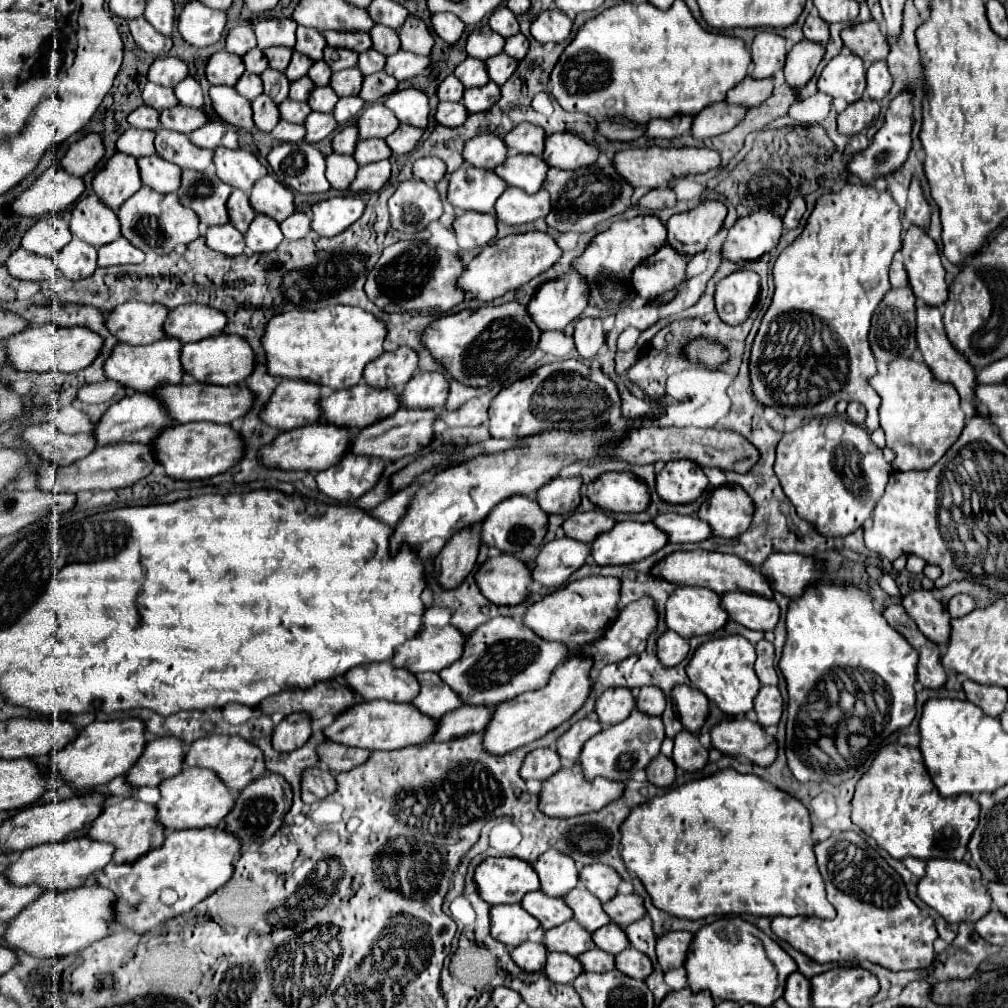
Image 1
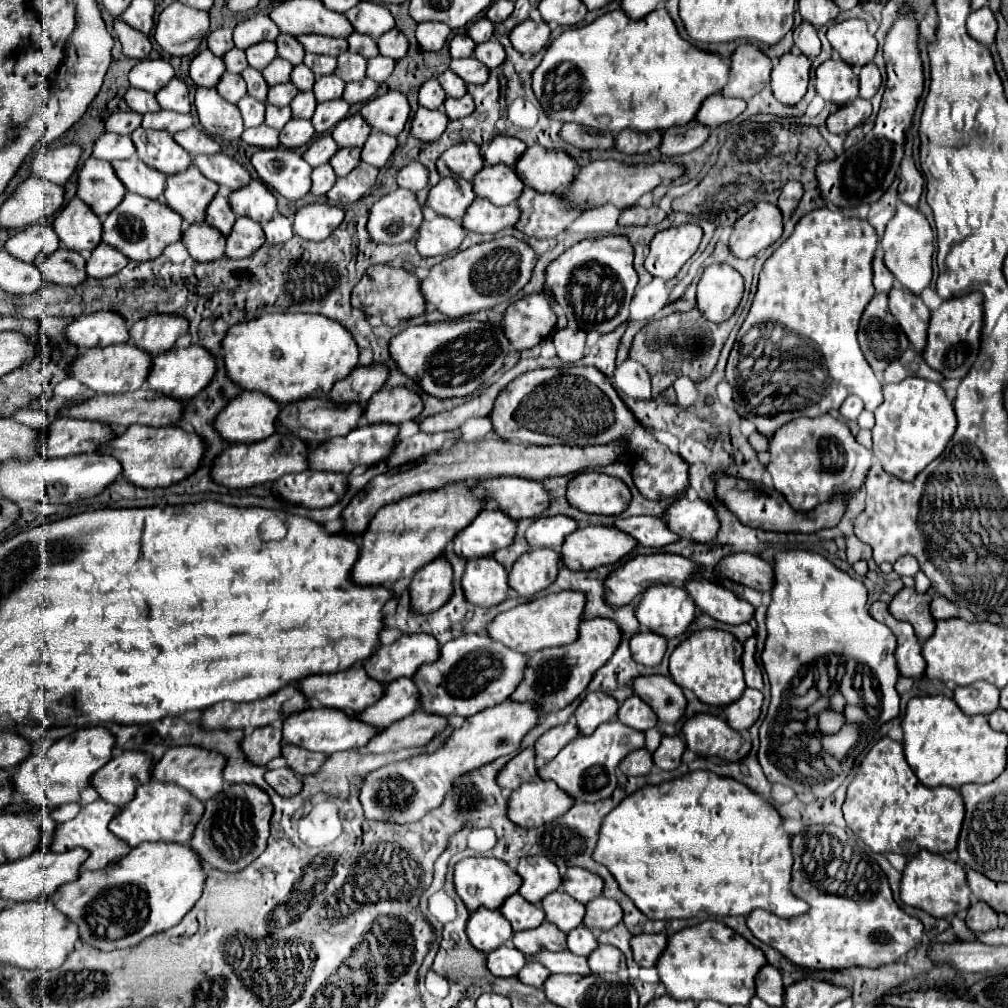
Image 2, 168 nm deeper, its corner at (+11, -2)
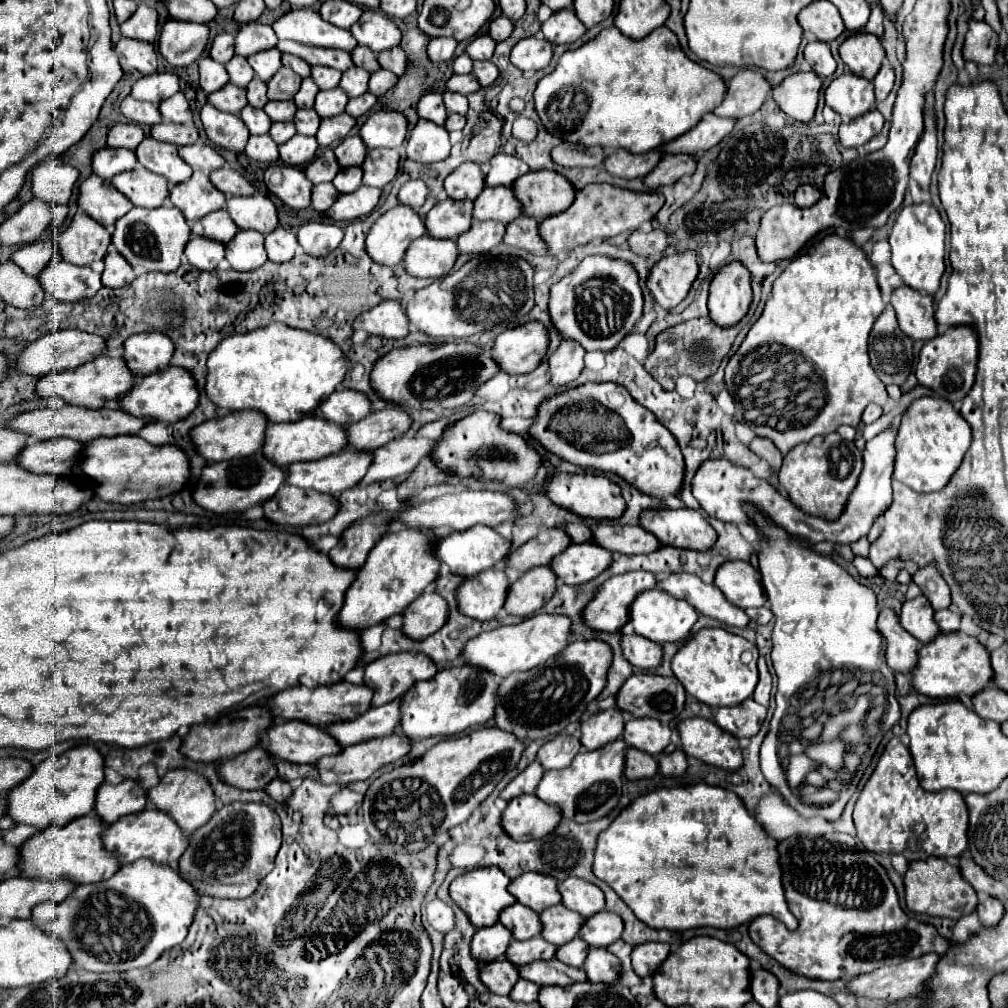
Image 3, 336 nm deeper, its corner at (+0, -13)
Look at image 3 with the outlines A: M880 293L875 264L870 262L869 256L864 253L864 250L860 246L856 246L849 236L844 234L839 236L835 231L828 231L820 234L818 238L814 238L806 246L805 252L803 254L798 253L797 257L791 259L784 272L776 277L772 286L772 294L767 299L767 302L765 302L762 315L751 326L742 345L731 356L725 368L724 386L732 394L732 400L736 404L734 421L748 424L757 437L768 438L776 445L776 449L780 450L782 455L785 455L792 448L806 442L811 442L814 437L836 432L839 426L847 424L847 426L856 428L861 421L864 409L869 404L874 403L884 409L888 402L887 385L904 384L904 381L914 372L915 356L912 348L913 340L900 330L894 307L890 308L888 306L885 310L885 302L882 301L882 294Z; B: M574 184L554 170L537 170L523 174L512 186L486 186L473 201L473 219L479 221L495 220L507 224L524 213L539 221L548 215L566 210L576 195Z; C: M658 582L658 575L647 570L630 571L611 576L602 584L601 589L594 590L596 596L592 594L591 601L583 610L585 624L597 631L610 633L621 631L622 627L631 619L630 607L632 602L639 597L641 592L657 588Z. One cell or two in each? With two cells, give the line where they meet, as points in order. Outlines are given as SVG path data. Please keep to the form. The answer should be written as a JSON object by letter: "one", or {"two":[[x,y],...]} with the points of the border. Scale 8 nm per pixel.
{"A":{"two":[[884,309],[877,316],[869,331],[868,357],[871,368],[886,385]]},"B":{"two":[[512,187],[513,193],[519,199],[523,212]]},"C":"one"}

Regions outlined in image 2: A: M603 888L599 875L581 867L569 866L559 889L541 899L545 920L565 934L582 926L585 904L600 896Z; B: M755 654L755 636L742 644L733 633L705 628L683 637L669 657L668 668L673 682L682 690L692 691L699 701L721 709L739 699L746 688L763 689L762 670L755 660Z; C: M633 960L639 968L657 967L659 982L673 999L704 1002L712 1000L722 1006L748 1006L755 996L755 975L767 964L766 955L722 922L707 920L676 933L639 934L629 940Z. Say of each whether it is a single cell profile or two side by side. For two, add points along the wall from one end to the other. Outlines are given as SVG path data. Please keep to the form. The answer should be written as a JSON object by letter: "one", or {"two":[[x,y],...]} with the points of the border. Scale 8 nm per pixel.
{"A":{"two":[[561,885],[566,892],[584,906]]},"B":{"two":[[744,644],[741,654],[741,668],[746,687]]},"C":{"two":[[668,935],[664,948],[660,952],[654,966]]}}

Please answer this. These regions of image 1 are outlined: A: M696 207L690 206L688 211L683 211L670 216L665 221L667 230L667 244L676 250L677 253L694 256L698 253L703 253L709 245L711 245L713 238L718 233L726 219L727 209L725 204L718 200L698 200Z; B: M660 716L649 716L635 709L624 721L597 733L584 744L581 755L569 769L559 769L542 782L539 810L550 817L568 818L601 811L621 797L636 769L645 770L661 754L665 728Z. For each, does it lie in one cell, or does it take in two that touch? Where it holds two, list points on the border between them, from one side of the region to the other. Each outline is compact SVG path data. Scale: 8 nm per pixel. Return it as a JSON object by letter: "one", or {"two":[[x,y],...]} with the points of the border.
{"A":"one","B":{"two":[[577,761],[586,779],[598,775],[605,776],[608,779],[626,781]]}}

